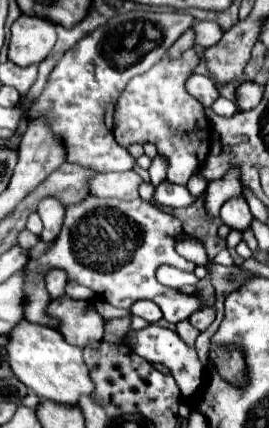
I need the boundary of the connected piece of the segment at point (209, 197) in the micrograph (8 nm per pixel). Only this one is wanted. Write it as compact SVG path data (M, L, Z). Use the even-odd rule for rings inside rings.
M230 170L228 176L224 176L222 180L208 184L204 196L204 208L212 218L216 218L220 214L222 204L240 194L242 194L242 186L238 186L238 170Z

